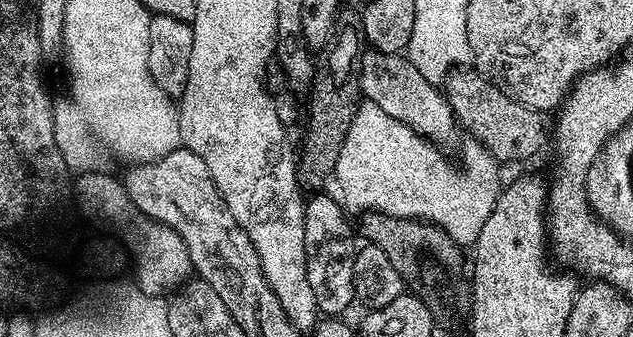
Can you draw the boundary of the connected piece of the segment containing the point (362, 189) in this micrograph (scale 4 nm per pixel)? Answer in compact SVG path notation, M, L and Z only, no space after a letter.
M363 103L358 106L352 125L340 147L333 181L339 184L339 189L343 192L342 204L351 215L378 211L387 213L390 217L410 217L425 221L444 231L450 230L450 225L478 227L485 223L485 219L489 219L489 211L493 211L499 198L501 165L478 141L471 139L468 142L463 149L463 166L458 173L431 142L417 136L405 123L394 121L392 117L385 115L385 111L381 111L376 105Z

